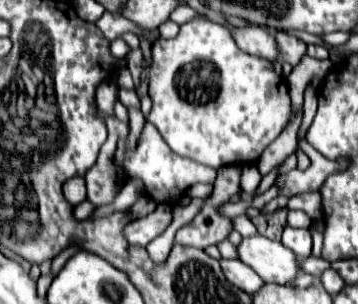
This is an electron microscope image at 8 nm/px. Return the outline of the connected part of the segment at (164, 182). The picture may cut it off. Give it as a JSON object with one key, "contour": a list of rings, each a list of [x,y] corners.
{"contour":[[[94,104],[94,108],[96,108],[96,114],[104,120],[104,124],[108,128],[108,140],[100,150],[98,162],[86,174],[88,200],[94,206],[112,204],[116,200],[116,194],[120,192],[120,188],[126,184],[126,180],[132,180],[132,178],[142,180],[148,198],[152,198],[156,202],[168,202],[168,204],[174,204],[196,182],[214,182],[214,178],[216,178],[214,168],[198,164],[196,160],[190,160],[190,158],[184,158],[184,156],[178,156],[176,152],[172,152],[168,148],[168,144],[162,140],[160,132],[152,124],[146,122],[140,132],[138,144],[134,148],[128,148],[130,124],[116,116],[104,114],[96,104]]]}

